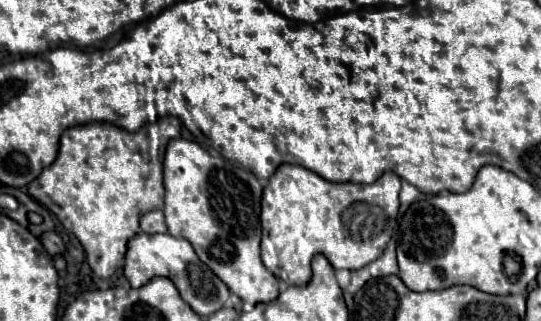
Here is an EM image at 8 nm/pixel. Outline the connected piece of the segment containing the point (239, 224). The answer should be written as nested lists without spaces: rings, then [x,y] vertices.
[[[174,138],[164,158],[164,216],[172,236],[186,238],[198,258],[244,302],[278,298],[278,278],[260,260],[260,198],[262,186],[250,170],[220,156],[210,156],[192,140]]]

